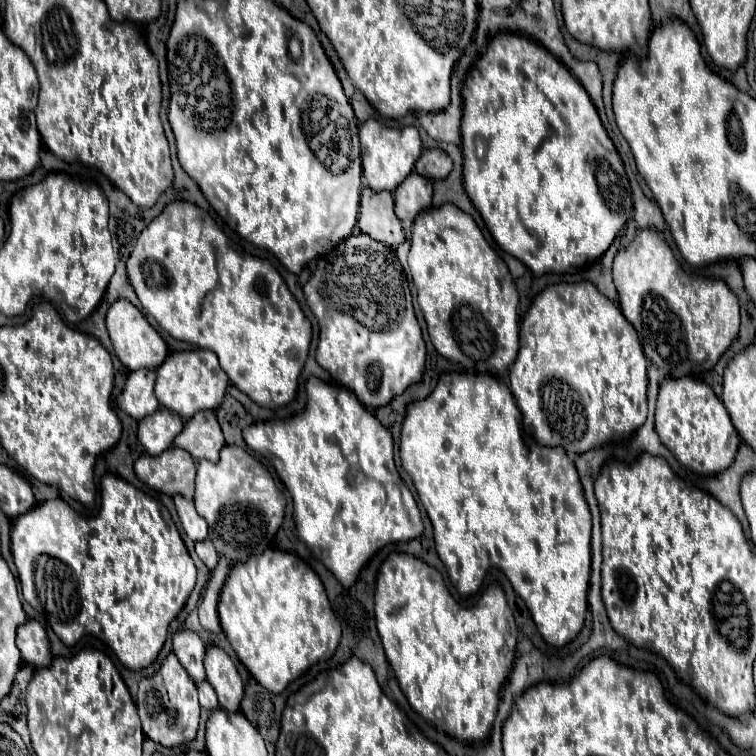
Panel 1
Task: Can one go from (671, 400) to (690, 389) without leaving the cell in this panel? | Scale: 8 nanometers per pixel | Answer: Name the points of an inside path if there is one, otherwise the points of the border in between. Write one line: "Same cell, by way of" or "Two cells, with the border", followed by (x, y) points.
Same cell, by way of (678, 389), (683, 383)

